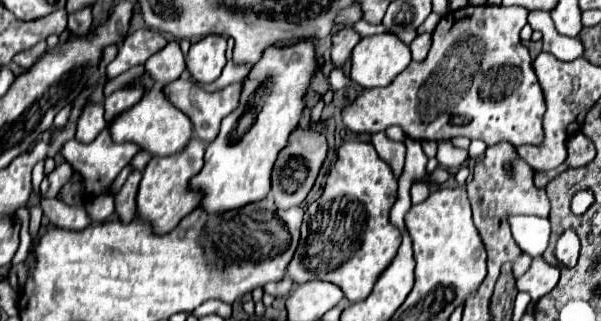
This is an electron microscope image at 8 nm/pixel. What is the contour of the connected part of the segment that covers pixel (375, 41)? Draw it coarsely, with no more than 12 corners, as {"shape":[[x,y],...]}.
{"shape":[[395,35],[363,37],[351,53],[351,79],[387,87],[409,63]]}

